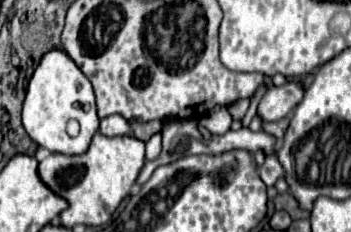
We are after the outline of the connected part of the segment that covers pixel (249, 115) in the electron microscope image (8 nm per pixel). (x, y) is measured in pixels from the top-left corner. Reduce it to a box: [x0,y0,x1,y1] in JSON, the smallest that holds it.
[242,84,267,127]

